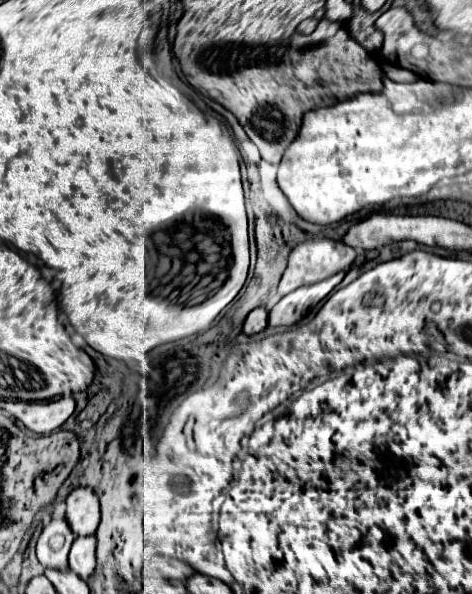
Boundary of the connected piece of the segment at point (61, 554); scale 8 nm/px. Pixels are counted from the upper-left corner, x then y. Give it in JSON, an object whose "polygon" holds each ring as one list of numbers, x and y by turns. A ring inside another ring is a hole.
{"polygon":[[51,519,49,525,43,527,39,539,37,539,37,557,45,567,57,567,67,569,67,555,71,549,75,535,69,531,67,519]]}

